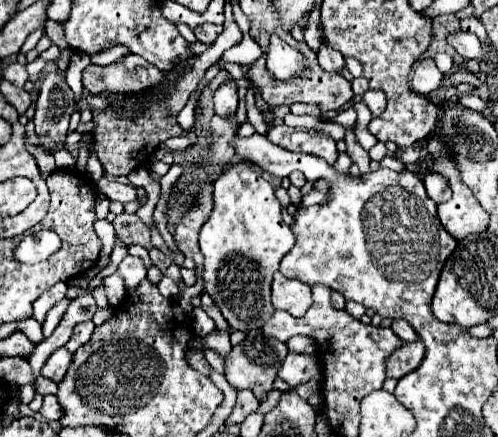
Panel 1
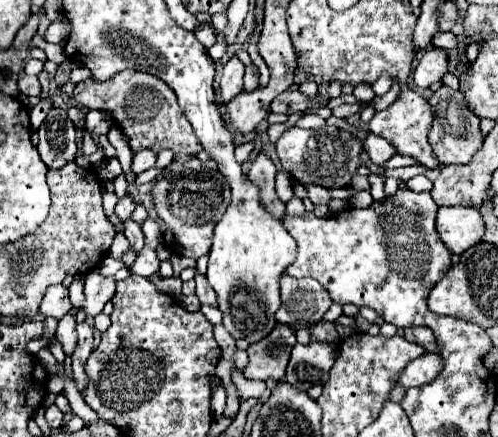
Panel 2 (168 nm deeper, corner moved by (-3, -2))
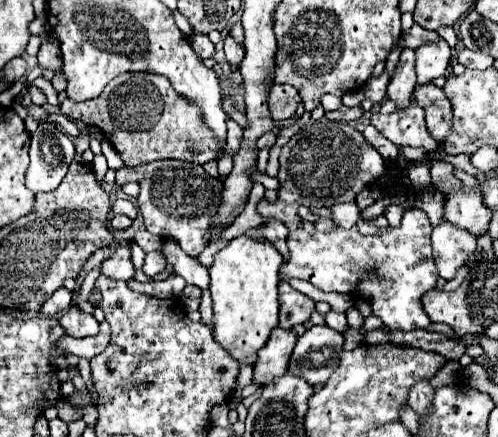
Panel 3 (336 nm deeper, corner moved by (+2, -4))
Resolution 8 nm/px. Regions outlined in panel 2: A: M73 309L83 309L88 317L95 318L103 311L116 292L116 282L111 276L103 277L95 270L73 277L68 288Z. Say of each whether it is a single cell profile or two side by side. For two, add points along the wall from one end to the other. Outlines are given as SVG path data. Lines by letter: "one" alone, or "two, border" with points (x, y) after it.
A: two, border (85, 275), (83, 280), (83, 294), (85, 298), (81, 305), (82, 308)

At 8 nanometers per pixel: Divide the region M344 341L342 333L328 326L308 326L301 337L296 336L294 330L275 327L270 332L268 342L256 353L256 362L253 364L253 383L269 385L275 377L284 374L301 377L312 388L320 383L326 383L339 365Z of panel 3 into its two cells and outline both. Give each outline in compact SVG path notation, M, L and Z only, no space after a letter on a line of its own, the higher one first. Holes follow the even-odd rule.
M275 327L268 342L256 353L253 364L253 383L262 386L272 383L275 377L287 374L287 367L298 336L294 330Z
M308 326L307 331L297 339L289 359L287 374L305 379L312 388L317 387L320 383L326 383L339 365L344 341L344 335L331 327Z

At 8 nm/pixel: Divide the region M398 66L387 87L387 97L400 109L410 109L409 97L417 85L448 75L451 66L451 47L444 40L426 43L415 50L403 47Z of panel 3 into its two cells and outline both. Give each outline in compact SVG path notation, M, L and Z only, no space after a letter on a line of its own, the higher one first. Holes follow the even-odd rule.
M444 40L426 43L415 49L417 85L448 75L451 66L451 47Z
M403 47L398 66L387 87L387 97L400 109L410 109L409 97L417 87L416 53L411 47Z

